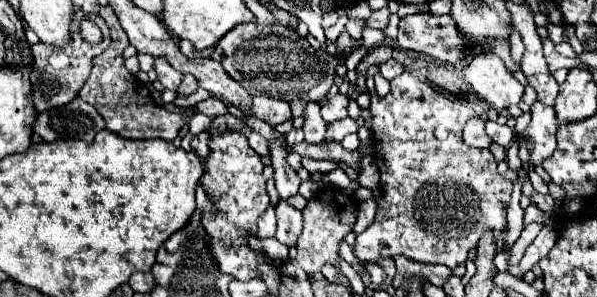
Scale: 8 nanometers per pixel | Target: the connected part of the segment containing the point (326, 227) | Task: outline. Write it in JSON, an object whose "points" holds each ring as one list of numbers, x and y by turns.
{"points":[[332,187,308,201,308,207,302,211,304,213,304,229,302,229,302,233,298,237,298,245,296,245,296,249,298,249,296,261,300,263,300,267,306,273,320,271,324,263,336,265,336,261,340,257,338,245,352,231,354,221,356,221,354,211,356,211,356,199,352,199,350,195,346,195,340,189,332,189]]}

